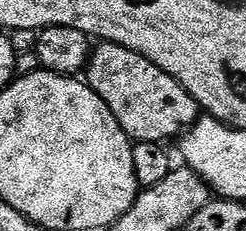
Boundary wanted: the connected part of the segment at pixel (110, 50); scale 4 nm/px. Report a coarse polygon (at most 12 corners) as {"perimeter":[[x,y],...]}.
{"perimeter":[[112,41],[86,80],[133,142],[179,138],[202,110],[162,67]]}

